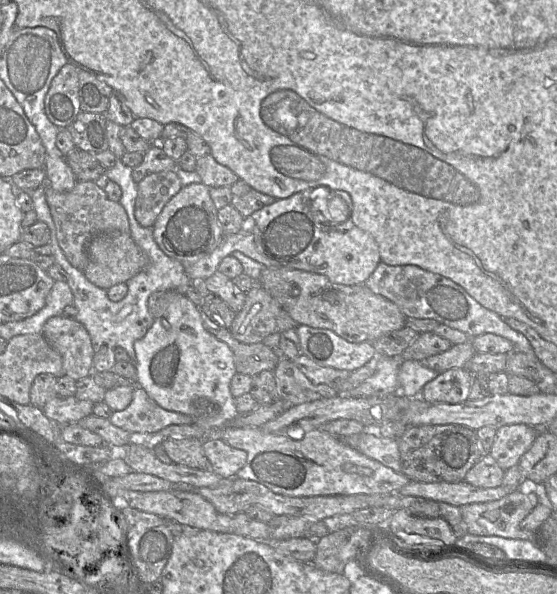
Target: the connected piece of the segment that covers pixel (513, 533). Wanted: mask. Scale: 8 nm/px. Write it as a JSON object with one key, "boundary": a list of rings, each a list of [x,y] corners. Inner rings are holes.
{"boundary":[[[523,479],[518,490],[507,494],[499,500],[472,503],[459,507],[467,532],[476,536],[498,536],[508,539],[527,540],[538,545],[538,530],[537,532],[530,532],[520,528],[521,521],[538,504],[538,497],[533,492],[535,486],[541,485],[535,485]]]}

